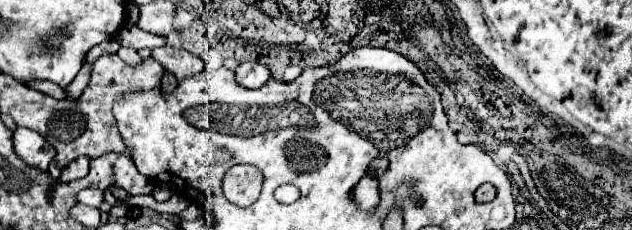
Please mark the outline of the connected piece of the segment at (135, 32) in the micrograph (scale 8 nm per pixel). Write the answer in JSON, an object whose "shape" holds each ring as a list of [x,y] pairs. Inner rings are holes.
{"shape":[[[126,23],[122,27],[122,31],[118,31],[118,41],[120,41],[120,45],[128,45],[128,47],[134,47],[134,49],[144,49],[144,47],[156,49],[156,47],[162,47],[166,43],[164,37],[146,33],[140,27],[130,25],[130,23]]]}

